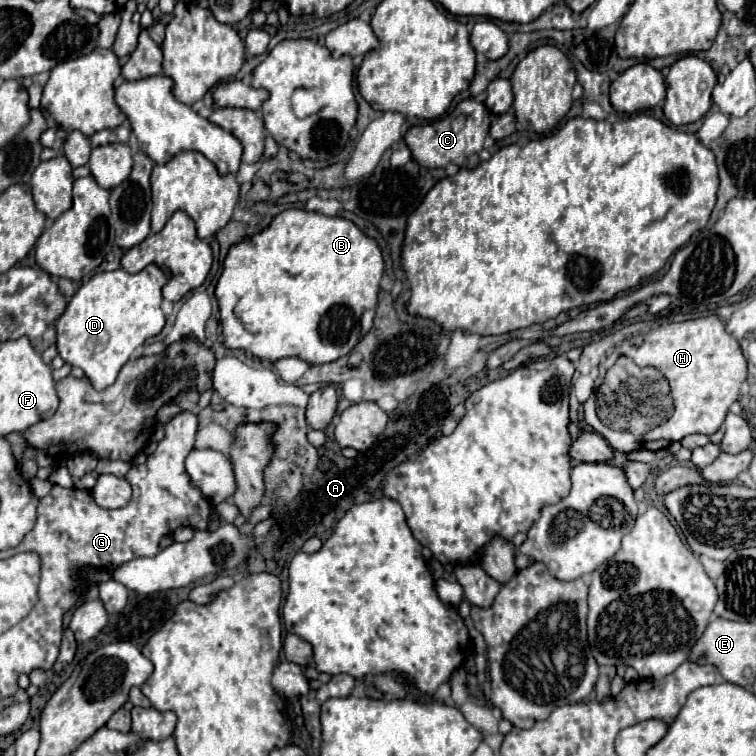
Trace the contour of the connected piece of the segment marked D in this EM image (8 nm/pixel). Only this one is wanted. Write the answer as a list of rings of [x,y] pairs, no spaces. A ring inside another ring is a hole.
[[[148,264],[138,274],[122,268],[114,272],[98,272],[84,282],[66,304],[66,310],[56,318],[56,348],[62,360],[84,370],[86,378],[96,390],[114,384],[120,368],[130,360],[132,352],[148,338],[156,336],[166,322],[162,312],[162,286],[168,282],[166,274]]]

